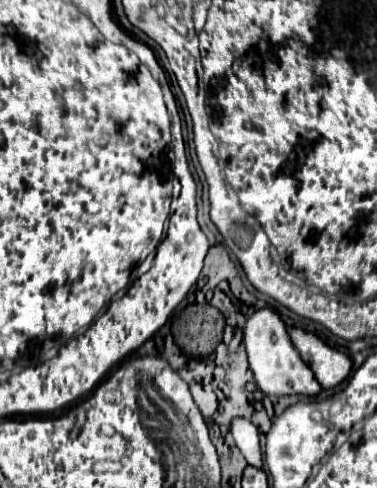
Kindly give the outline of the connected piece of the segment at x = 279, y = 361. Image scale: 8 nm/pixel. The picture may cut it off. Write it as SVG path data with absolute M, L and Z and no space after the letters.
M258 309L252 317L248 317L244 325L244 345L248 351L250 369L256 377L256 383L264 393L270 395L318 395L320 383L314 379L312 371L298 357L288 331L282 319L272 309Z

